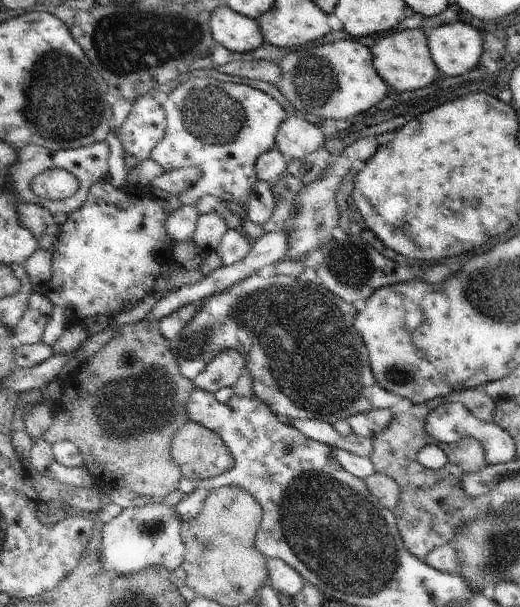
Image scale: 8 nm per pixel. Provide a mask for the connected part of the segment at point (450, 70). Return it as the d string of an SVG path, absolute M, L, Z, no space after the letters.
M456 22L427 33L428 50L440 74L460 76L478 66L484 38L468 24Z

